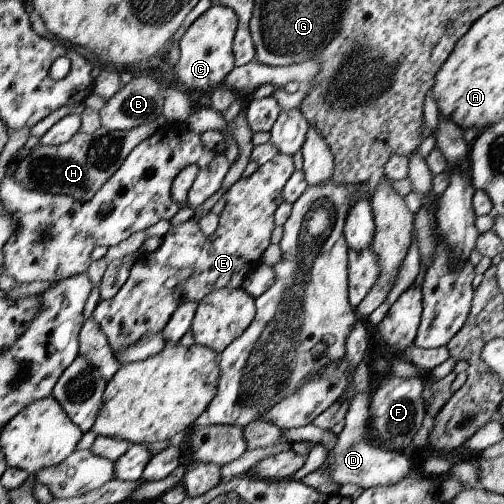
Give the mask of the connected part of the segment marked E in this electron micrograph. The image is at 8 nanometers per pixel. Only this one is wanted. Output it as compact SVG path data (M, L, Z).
M279 154L268 160L248 178L242 178L230 186L224 195L226 205L219 214L219 225L213 235L205 235L198 222L188 219L178 226L171 226L162 237L162 243L154 252L139 255L130 270L128 280L110 300L100 300L93 310L92 317L110 344L112 354L118 350L136 344L138 340L158 335L184 303L199 301L210 292L221 288L238 289L244 284L248 275L261 263L262 254L271 243L275 225L275 212L283 203L283 188L294 174L292 156Z

